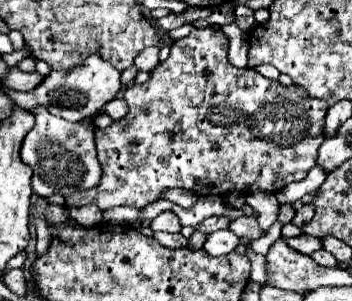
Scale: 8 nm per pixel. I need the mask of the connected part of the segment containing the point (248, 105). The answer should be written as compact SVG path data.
M205 28L205 30L193 30L187 38L175 40L171 44L171 54L165 62L157 64L151 70L151 78L145 84L131 84L123 98L129 104L129 114L117 122L113 122L109 128L105 130L97 130L95 132L95 144L97 144L97 158L101 162L103 168L103 176L101 182L87 190L87 192L75 192L73 196L67 198L67 206L85 206L85 204L97 204L101 210L107 208L115 208L115 206L135 206L135 208L143 208L151 202L155 202L159 198L159 194L167 188L183 188L183 190L191 190L195 194L215 194L215 196L225 196L233 190L243 190L243 192L267 192L267 194L277 194L279 190L283 190L287 184L303 180L307 176L307 172L315 166L317 162L317 150L323 144L323 118L327 112L327 104L323 100L317 98L309 98L305 94L303 88L299 86L283 86L277 80L269 80L265 76L261 76L257 70L253 68L235 68L233 64L229 64L227 60L227 48L229 48L229 40L221 30L215 28Z

